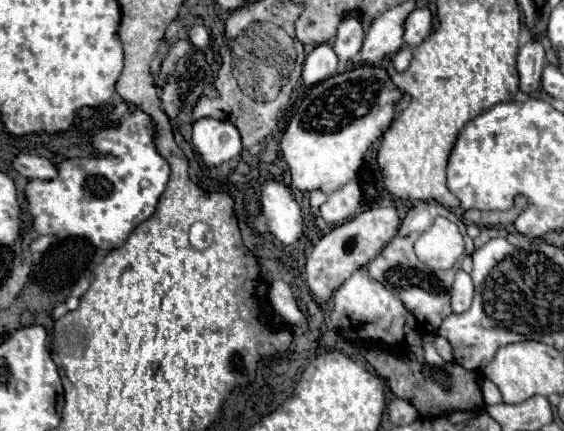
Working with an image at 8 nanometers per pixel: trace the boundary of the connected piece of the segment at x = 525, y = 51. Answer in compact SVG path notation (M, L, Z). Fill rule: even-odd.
M528 41L520 47L518 51L518 77L520 77L520 91L526 95L532 95L540 89L540 77L542 77L542 67L546 65L544 59L544 47L540 43Z

